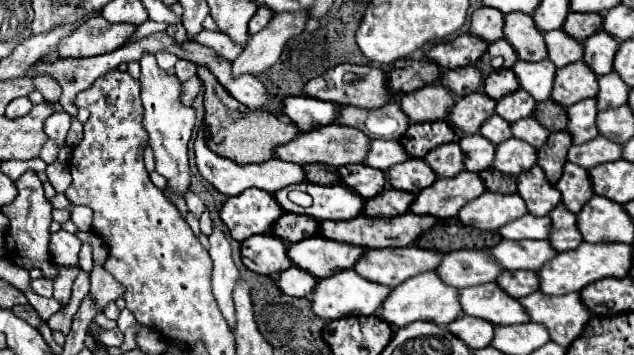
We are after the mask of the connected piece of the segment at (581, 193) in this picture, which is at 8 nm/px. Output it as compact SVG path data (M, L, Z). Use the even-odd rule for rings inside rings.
M574 163L564 165L564 173L554 187L562 193L562 201L572 213L578 213L594 197L588 169L582 169Z

